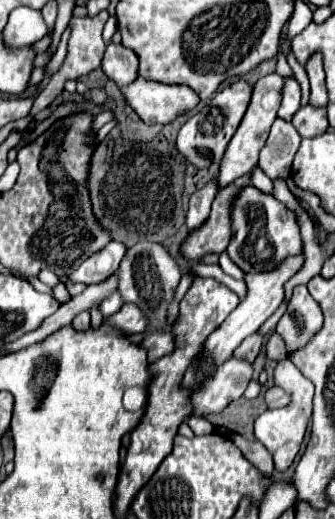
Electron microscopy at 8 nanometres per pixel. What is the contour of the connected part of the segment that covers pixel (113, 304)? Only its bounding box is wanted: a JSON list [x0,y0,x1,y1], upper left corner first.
[99,292,123,318]

